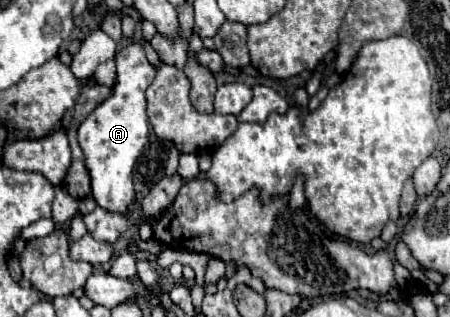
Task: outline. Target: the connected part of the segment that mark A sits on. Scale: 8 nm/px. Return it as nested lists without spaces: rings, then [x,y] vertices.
[[[137,42],[127,44],[115,58],[117,80],[111,96],[101,102],[87,120],[79,126],[79,144],[87,156],[87,170],[91,174],[91,188],[95,202],[117,214],[125,214],[127,206],[135,198],[133,190],[133,166],[149,142],[149,122],[145,114],[145,90],[155,78],[155,68],[145,58],[143,48]]]

